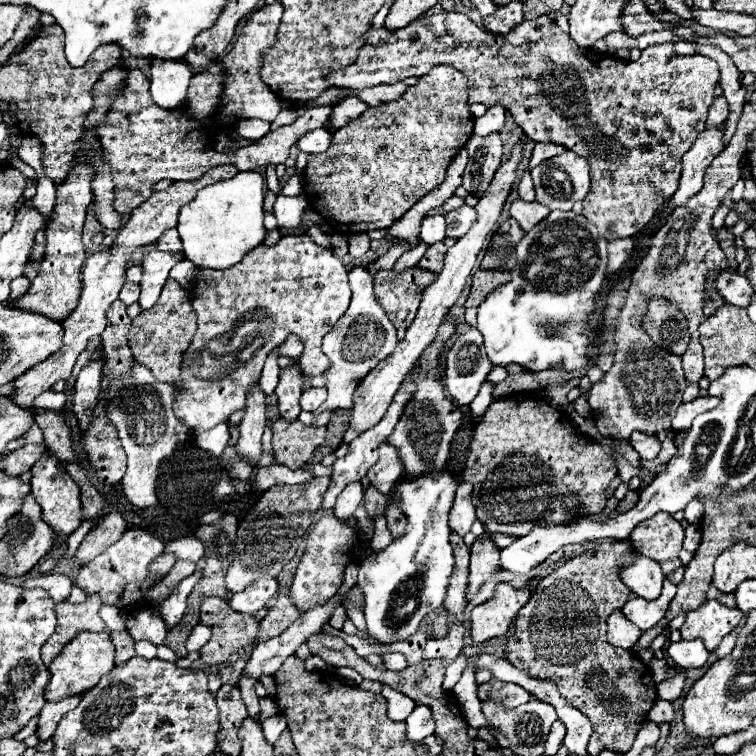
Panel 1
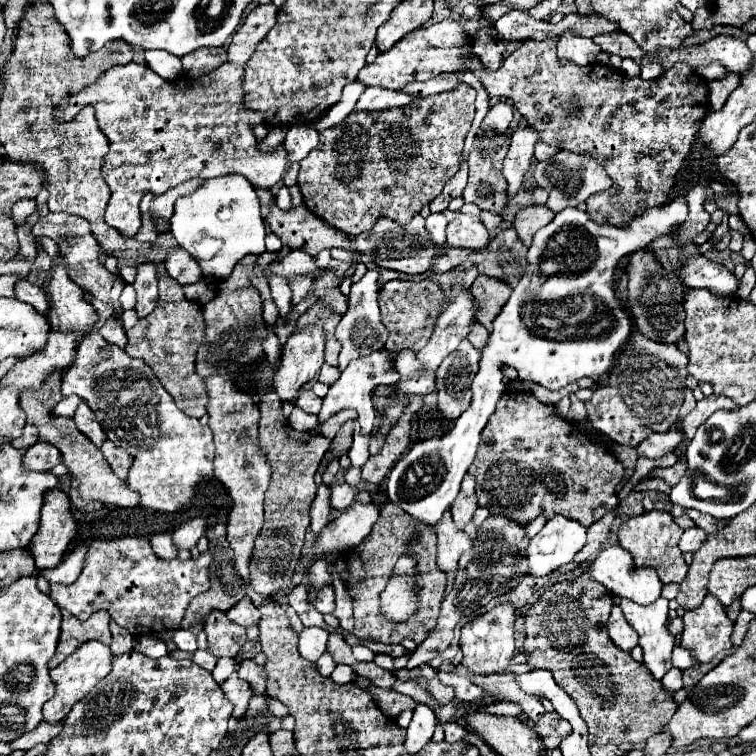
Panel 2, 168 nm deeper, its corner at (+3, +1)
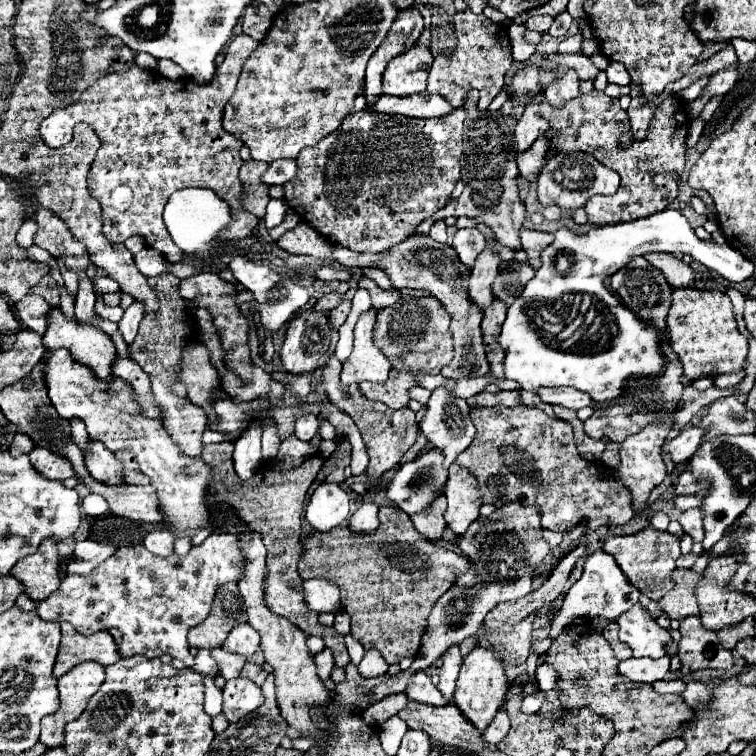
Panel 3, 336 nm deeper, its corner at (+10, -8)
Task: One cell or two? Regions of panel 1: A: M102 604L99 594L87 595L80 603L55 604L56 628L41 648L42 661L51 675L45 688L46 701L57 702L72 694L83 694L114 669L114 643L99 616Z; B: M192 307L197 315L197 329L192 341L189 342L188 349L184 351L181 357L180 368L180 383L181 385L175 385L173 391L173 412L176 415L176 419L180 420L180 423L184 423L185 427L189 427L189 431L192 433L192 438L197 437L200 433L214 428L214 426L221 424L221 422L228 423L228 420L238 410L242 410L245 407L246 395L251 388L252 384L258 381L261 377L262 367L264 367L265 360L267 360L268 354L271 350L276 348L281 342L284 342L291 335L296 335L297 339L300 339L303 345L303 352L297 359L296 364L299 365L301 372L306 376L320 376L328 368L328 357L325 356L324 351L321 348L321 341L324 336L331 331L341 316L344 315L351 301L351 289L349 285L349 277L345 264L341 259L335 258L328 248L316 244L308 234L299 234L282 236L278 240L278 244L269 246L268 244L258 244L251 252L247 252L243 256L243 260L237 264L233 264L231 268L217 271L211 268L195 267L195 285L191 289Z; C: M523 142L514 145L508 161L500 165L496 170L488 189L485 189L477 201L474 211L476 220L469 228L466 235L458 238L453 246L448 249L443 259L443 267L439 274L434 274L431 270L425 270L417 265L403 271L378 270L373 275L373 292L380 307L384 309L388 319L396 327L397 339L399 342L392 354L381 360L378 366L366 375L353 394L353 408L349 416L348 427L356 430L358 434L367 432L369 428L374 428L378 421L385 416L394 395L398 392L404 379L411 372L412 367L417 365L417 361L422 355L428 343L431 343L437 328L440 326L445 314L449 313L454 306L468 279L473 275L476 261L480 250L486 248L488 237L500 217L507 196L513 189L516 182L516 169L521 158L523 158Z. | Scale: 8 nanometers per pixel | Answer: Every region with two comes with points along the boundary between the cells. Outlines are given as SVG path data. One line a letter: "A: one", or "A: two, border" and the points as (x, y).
A: two, border (104, 631), (79, 631), (57, 653), (47, 667)
B: one
C: two, border (436, 274), (421, 292), (420, 301), (413, 320), (405, 330), (403, 337), (399, 340)

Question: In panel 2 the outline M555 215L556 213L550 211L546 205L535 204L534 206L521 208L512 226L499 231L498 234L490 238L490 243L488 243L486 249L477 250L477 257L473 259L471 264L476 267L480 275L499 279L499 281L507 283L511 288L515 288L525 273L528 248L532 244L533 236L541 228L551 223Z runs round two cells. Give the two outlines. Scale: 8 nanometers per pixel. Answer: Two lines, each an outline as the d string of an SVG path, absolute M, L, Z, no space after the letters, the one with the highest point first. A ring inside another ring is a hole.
M534 205L521 208L518 211L512 227L515 229L518 239L529 248L533 241L533 236L546 227L555 218L556 213L550 211L546 205Z
M511 226L490 238L486 249L477 250L477 257L471 264L480 275L499 279L515 288L525 273L527 254L528 248L518 239L515 229Z

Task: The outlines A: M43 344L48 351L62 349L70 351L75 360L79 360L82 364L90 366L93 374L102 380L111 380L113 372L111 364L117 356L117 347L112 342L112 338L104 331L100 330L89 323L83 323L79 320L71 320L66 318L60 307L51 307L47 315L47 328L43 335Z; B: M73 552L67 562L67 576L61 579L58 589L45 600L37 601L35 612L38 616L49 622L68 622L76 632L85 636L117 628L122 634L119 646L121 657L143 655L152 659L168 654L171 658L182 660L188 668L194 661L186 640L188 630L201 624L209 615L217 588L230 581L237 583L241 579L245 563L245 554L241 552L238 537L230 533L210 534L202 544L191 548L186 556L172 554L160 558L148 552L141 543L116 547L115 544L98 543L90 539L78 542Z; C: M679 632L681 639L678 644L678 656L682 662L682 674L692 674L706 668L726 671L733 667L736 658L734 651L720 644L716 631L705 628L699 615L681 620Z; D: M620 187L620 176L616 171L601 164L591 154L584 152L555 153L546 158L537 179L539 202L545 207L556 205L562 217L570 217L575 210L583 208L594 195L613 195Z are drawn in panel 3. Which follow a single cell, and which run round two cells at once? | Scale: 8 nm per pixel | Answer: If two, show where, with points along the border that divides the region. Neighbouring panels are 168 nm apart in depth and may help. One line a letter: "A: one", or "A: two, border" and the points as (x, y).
A: one
B: two, border (117, 547), (111, 555), (85, 574), (71, 573), (67, 575)
C: one
D: one

